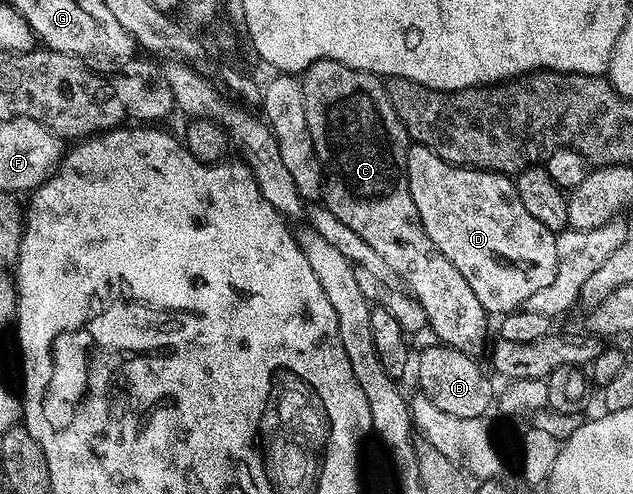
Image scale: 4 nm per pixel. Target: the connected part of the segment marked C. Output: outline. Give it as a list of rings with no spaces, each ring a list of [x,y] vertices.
[[[333,59],[314,61],[298,78],[301,95],[305,103],[305,123],[315,144],[315,155],[319,158],[325,174],[327,198],[325,204],[349,231],[355,231],[385,259],[385,263],[398,275],[404,286],[411,288],[410,296],[425,309],[428,326],[436,333],[439,343],[453,347],[473,358],[488,344],[487,320],[489,314],[482,303],[473,295],[473,289],[465,283],[465,277],[437,251],[433,239],[425,235],[425,227],[417,215],[413,195],[407,182],[407,129],[401,123],[397,111],[387,98],[387,86],[374,73],[366,73]]]

